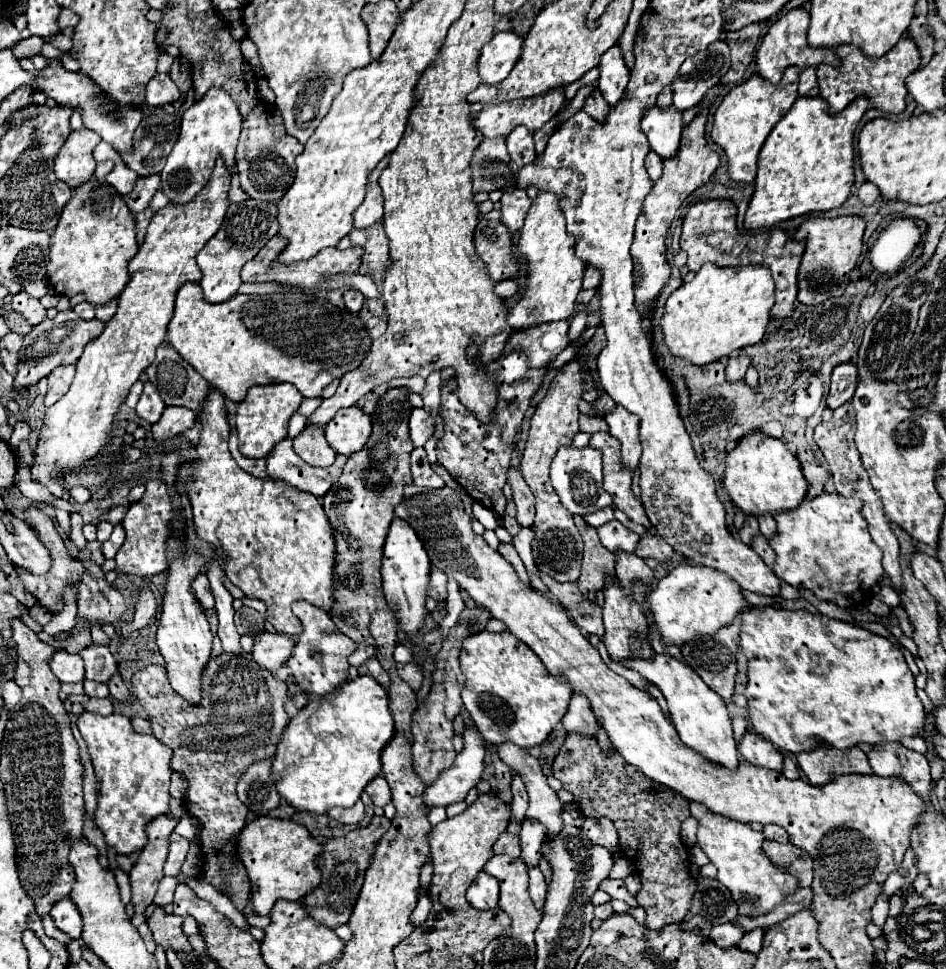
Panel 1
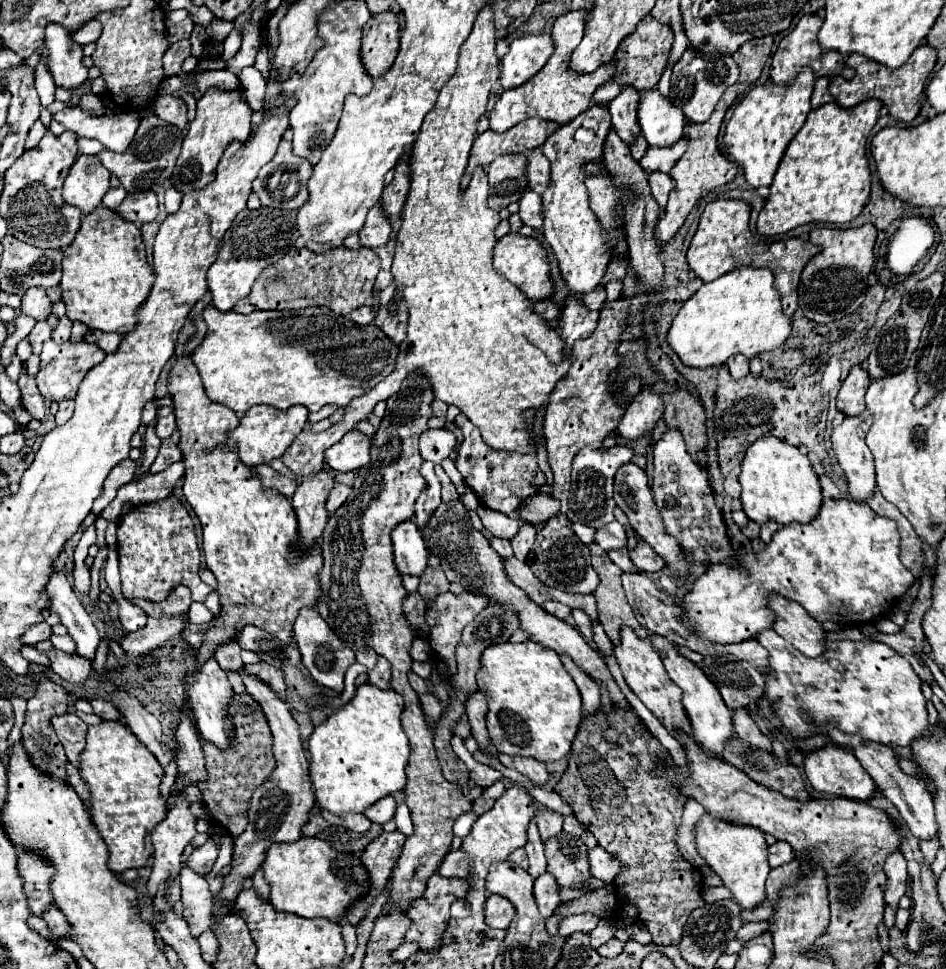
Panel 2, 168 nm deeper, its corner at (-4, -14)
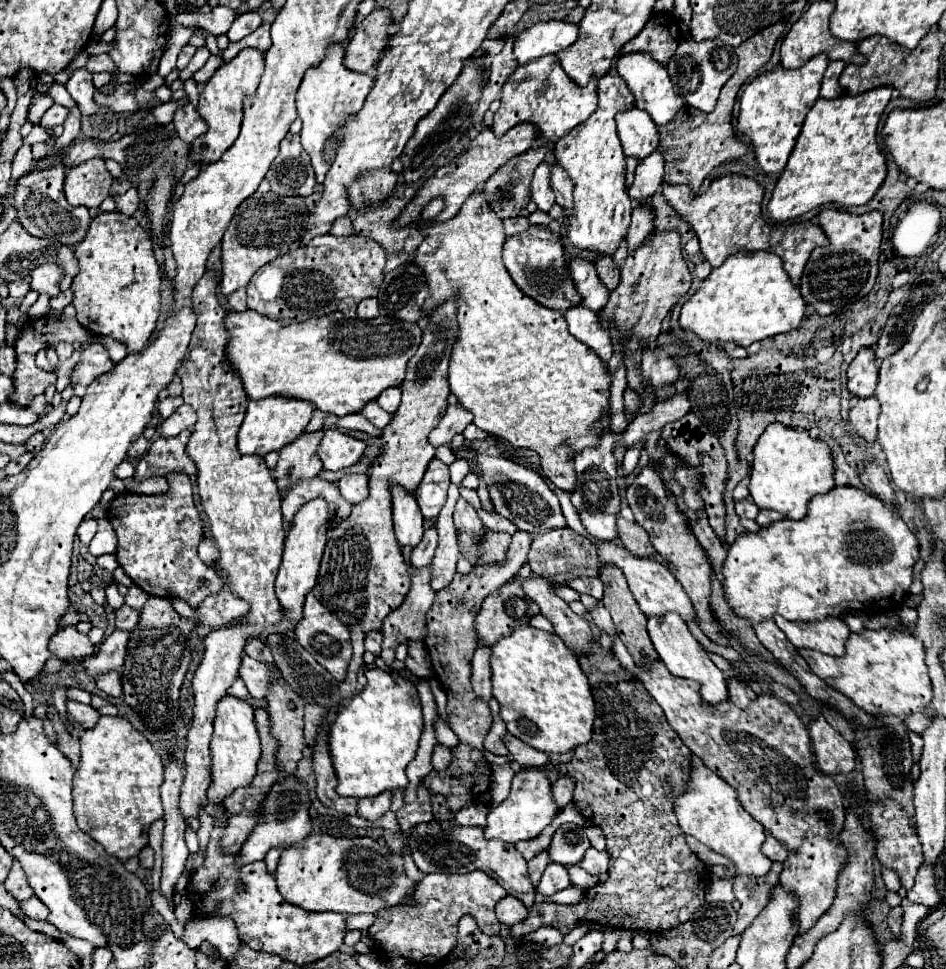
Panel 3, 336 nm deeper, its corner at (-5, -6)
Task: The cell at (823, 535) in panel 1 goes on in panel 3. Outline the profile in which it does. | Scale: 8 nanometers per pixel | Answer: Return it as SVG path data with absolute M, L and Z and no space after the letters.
M836 486L808 502L804 520L778 520L756 534L740 534L728 548L728 556L722 564L722 590L732 614L738 618L762 622L780 614L792 622L812 622L824 620L826 616L842 616L846 610L868 612L874 608L896 608L908 594L916 560L918 538L908 530L898 512L890 510L864 490Z

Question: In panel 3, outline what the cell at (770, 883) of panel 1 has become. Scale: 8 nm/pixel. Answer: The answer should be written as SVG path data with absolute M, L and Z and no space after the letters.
M692 756L690 784L686 794L676 800L674 812L684 834L694 836L702 844L706 844L710 850L730 858L734 862L738 876L762 878L768 874L772 862L760 850L766 840L764 826L742 808L738 800L738 792L734 792L730 784L726 784L722 778L710 772L698 756Z

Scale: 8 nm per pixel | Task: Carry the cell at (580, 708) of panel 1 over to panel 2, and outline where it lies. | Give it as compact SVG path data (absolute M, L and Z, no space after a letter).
M561 654L561 662L563 662L565 670L571 674L571 678L575 680L575 684L577 684L581 696L583 696L583 712L585 712L585 716L597 712L597 708L599 708L599 704L601 704L601 702L599 702L599 686L597 686L597 682L595 682L589 674L585 674L585 672L573 662L571 656Z

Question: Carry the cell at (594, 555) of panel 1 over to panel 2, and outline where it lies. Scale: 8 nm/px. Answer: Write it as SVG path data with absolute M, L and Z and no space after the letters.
M589 544L589 550L593 556L593 568L601 580L597 590L593 592L597 598L599 622L603 624L609 640L613 642L613 646L621 642L621 626L629 626L639 638L647 638L647 628L641 628L641 624L633 616L633 610L629 608L629 602L625 600L625 592L621 586L621 568L613 564L605 550L597 548L597 544Z

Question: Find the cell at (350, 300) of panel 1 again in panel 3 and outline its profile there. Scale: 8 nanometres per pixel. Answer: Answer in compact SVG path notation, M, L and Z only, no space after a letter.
M366 298L358 304L358 312L356 312L358 318L362 320L370 320L370 318L376 318L378 316L378 300L376 298Z

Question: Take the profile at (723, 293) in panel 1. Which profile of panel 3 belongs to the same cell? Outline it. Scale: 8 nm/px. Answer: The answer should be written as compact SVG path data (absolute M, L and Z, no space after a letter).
M738 252L720 268L714 268L680 312L680 326L694 332L702 342L736 342L748 348L756 340L798 328L804 318L804 300L782 268L782 260L772 252Z

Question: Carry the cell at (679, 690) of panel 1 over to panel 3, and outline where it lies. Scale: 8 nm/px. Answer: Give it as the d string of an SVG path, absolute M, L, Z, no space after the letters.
M664 614L660 618L656 618L656 616L648 618L648 634L650 634L650 640L652 640L660 660L666 664L666 668L672 674L700 682L702 700L708 700L710 706L718 706L720 702L728 700L728 690L726 690L726 680L724 680L722 670L712 664L706 650L694 640L686 622L682 622L682 618L678 614Z

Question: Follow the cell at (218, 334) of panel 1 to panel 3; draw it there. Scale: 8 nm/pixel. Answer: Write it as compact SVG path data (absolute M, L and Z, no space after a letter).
M230 310L226 312L224 324L230 334L224 350L226 362L242 378L244 392L250 400L290 396L308 400L318 410L336 416L358 412L384 388L400 386L406 362L414 356L422 338L418 324L388 316L348 320L340 312L306 322L282 324L260 312Z

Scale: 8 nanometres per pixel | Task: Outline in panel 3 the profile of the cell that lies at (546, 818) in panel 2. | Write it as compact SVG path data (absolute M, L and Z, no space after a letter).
M562 776L552 784L552 796L554 802L558 804L558 810L562 810L566 804L572 802L572 778L570 776Z

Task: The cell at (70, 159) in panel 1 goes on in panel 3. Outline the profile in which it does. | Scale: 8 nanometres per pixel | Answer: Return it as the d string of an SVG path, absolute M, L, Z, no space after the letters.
M102 158L82 162L66 170L66 182L64 182L66 200L72 206L82 204L86 208L98 208L102 200L110 194L112 182L114 178L106 170Z

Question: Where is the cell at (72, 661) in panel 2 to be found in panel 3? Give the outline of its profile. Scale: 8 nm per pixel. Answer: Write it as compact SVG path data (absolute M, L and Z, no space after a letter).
M70 626L56 632L50 638L50 652L64 662L70 662L70 660L82 662L84 658L94 654L94 646L84 634L80 634L74 626Z

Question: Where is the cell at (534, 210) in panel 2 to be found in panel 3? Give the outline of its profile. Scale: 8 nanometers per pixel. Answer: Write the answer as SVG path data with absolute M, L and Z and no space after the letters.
M542 162L536 168L530 194L532 194L532 200L536 202L538 210L548 212L554 206L554 192L550 188L550 162Z

